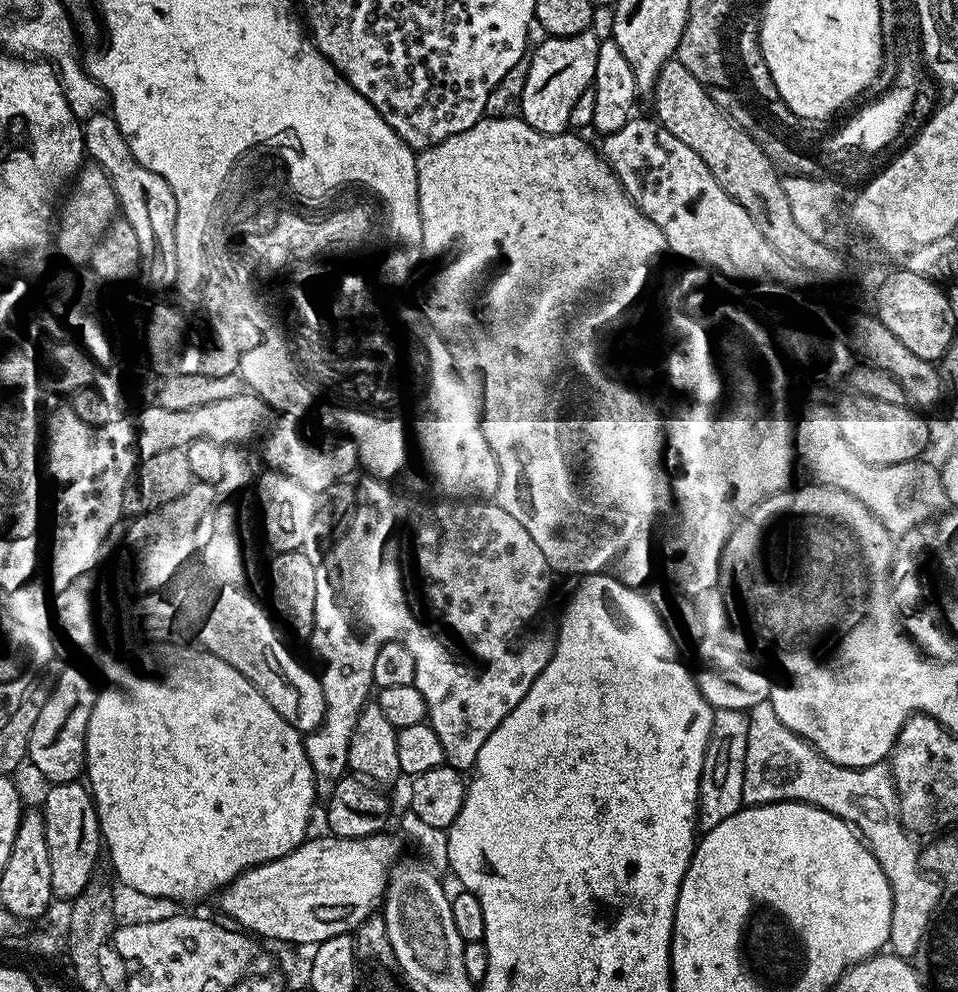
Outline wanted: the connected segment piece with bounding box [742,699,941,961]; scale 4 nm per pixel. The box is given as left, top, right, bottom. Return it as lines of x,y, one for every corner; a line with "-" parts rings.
771,699
758,702
758,706
751,708
748,721
750,734
746,734
746,770
742,778
745,805
812,804
851,824
874,858
878,858
890,882
892,913
887,947
891,955
911,961
919,953
928,925
940,907
941,885
922,871
917,841
900,821
891,767
881,762
869,768
847,768
830,762
817,748
794,734
778,714
774,714

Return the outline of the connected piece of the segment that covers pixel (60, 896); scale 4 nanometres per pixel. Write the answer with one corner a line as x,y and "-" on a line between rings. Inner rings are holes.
80,780
54,784
44,796
44,829
46,846
50,850
50,886
57,901
71,902
94,878
96,859
102,856
100,819
96,816
96,804
92,793

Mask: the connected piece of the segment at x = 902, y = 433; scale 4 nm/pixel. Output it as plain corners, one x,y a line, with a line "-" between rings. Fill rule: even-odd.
847,395
841,398
840,405
835,405
834,411
844,429
844,437
848,439
850,446
854,446
854,450
858,450
858,454
862,454
862,458
866,458
866,462
874,462
878,466
894,466
919,460
925,455
924,451
928,448
928,424
919,416
919,411
911,412
904,404
882,402
873,396

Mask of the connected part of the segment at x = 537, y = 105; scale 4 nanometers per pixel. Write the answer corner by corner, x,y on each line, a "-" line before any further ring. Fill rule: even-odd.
589,30
573,36
548,36
537,46
533,56
531,53
526,74
526,90
522,90
520,116
530,126
534,126
534,130
553,136
569,127
570,110
574,110
574,102
578,102
578,98
582,98
582,94
589,91
592,86
594,66
598,62
598,46
600,45
600,40
594,33
595,31

